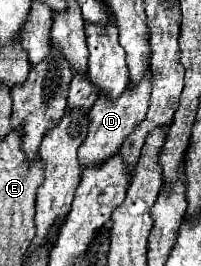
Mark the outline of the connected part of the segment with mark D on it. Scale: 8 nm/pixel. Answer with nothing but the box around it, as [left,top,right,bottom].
[78,69,150,167]

